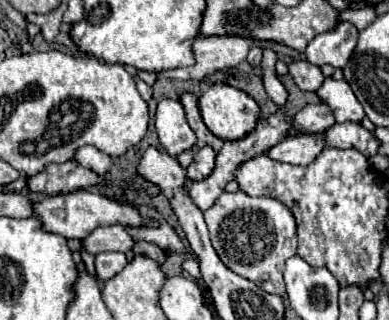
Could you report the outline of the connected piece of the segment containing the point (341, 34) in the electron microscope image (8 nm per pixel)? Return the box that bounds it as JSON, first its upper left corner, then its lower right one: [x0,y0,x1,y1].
[305,21,357,69]

